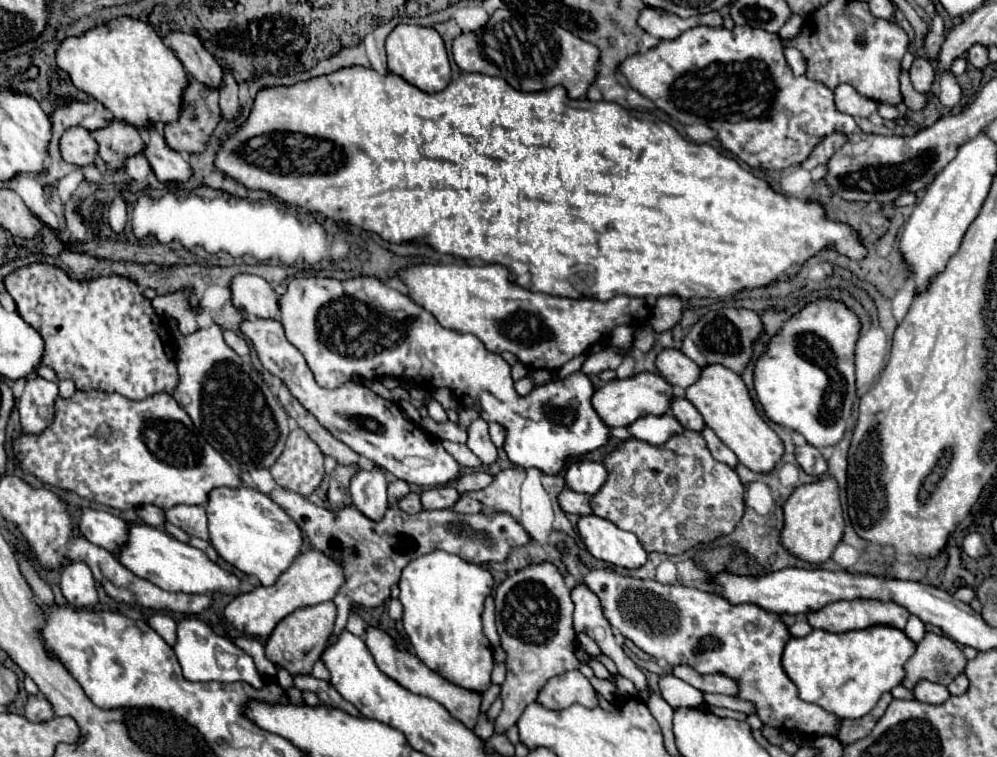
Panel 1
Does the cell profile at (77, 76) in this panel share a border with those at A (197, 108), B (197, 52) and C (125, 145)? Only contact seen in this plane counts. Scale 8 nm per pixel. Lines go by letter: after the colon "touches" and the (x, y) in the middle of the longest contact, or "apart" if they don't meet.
A: touches (181, 105)
B: touches (177, 58)
C: touches (127, 123)

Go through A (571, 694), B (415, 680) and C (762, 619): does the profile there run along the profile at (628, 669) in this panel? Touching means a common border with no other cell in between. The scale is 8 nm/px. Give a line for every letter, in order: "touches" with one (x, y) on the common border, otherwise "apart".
A: apart
B: apart
C: touches (600, 605)

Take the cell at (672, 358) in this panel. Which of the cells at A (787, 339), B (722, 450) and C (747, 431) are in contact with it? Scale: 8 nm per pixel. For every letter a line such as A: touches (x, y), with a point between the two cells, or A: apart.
A: apart
B: apart
C: touches (696, 381)

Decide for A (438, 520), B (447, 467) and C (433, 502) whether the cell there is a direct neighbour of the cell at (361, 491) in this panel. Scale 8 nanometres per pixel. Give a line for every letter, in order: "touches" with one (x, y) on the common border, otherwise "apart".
A: touches (366, 515)
B: touches (383, 469)
C: apart

